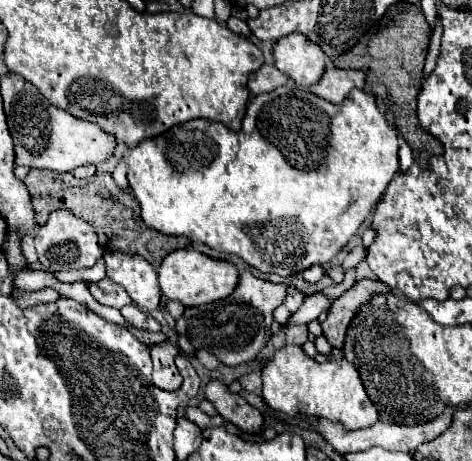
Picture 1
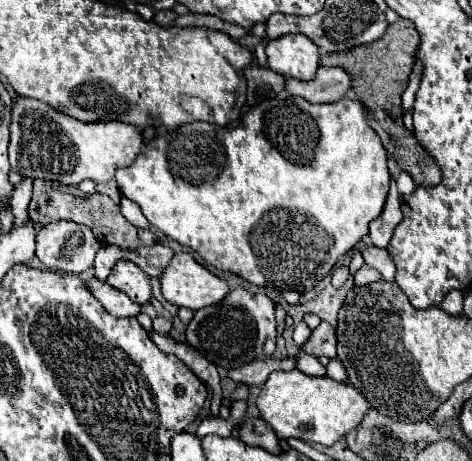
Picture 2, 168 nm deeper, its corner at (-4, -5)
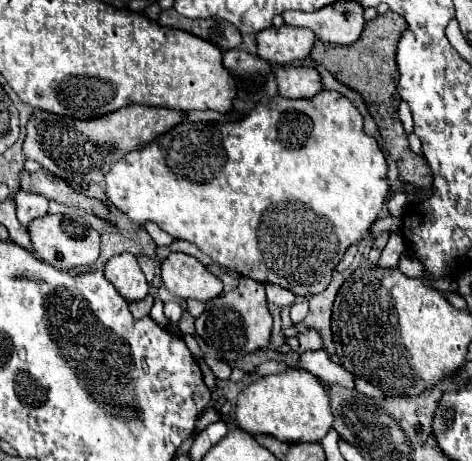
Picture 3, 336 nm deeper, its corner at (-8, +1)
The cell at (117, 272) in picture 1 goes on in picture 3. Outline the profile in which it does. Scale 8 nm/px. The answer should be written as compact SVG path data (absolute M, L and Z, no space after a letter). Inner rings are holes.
M120 253L110 257L104 267L104 277L116 287L116 291L126 297L128 303L140 301L148 293L148 283L140 265L132 253Z

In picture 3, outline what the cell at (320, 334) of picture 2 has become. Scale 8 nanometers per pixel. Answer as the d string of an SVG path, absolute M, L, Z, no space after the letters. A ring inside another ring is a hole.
M308 329L304 333L298 333L296 337L286 339L286 343L296 353L306 353L306 351L318 351L318 349L322 349L322 337L316 331L312 331L312 329Z

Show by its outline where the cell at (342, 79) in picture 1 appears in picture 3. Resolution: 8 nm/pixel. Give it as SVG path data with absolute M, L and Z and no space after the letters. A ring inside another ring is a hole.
M278 67L272 69L276 83L278 83L278 95L300 99L300 97L312 97L320 93L324 87L320 83L320 75L312 67Z

